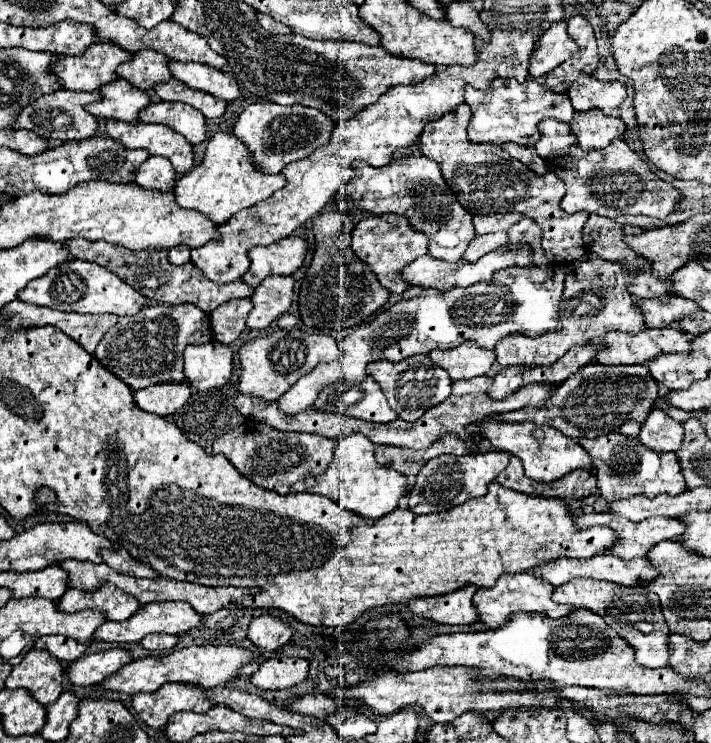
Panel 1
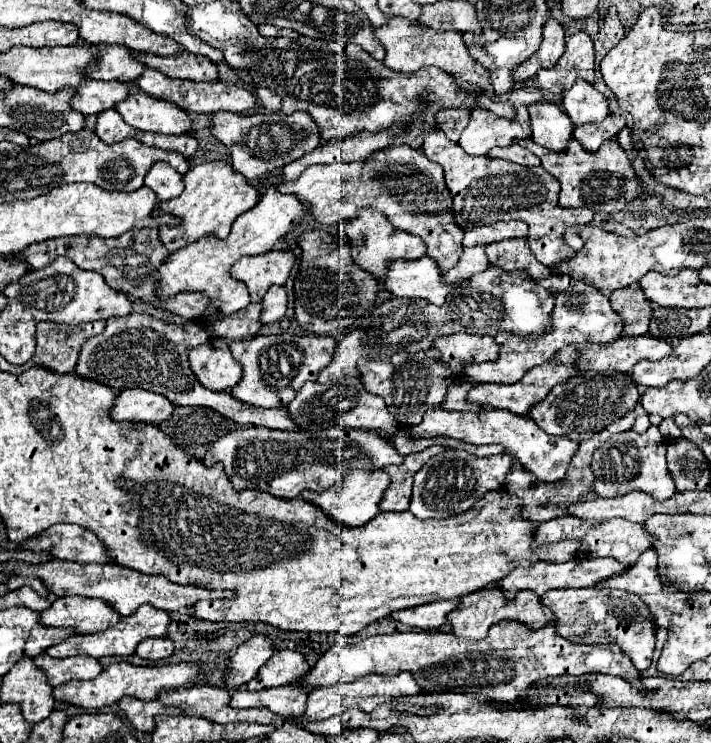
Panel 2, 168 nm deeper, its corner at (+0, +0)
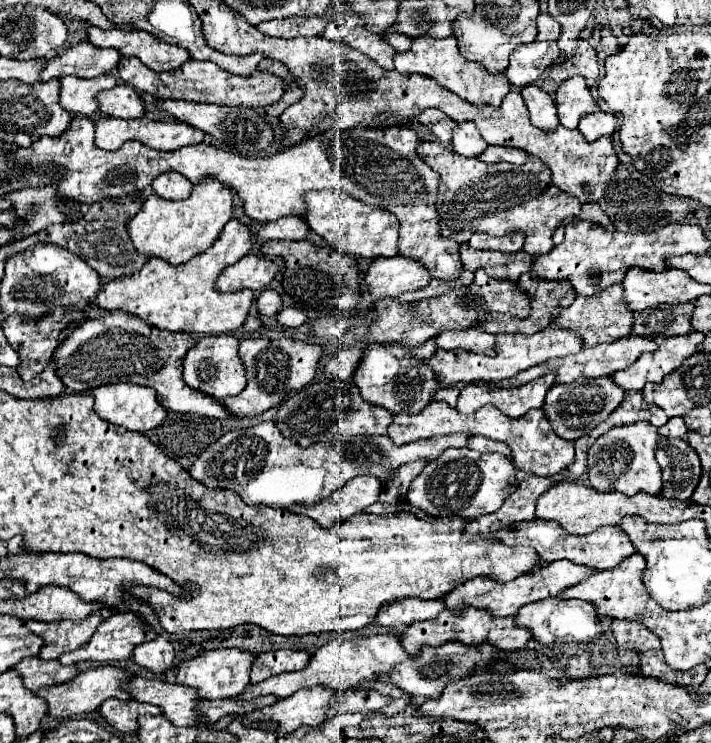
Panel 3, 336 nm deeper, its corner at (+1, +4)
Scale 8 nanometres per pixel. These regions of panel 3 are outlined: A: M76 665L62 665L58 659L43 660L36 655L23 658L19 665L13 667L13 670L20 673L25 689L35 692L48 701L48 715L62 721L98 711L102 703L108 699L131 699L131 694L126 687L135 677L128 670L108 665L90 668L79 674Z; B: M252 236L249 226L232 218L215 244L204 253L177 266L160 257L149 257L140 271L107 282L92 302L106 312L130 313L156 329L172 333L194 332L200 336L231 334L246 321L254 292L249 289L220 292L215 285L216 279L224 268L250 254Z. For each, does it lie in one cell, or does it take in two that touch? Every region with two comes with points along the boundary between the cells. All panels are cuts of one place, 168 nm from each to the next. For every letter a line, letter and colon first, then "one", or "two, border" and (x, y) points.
A: two, border (78, 674), (62, 683), (42, 686), (35, 693)
B: one

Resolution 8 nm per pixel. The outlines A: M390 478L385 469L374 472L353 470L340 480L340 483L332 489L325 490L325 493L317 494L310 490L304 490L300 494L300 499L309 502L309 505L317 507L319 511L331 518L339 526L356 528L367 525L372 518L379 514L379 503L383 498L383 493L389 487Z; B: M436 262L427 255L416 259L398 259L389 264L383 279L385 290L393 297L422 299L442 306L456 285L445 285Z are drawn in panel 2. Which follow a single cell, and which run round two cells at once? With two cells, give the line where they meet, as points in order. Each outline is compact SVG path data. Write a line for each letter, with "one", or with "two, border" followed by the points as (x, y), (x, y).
A: one
B: one

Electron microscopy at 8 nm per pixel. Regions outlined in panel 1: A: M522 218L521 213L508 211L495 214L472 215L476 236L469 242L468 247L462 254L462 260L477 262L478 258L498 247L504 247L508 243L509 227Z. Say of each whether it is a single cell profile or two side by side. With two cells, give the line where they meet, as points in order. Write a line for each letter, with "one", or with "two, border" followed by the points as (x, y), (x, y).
A: two, border (507, 231), (498, 229), (496, 231), (476, 234)

